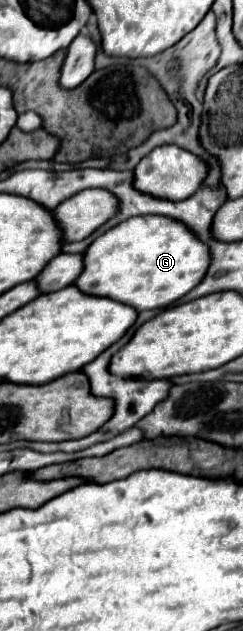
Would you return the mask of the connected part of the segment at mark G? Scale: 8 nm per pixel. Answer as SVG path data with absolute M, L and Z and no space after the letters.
M138 215L108 229L86 249L84 271L74 285L82 293L108 297L108 299L132 305L138 311L146 311L146 309L168 307L174 301L182 299L204 279L208 267L210 267L210 247L206 247L206 243L202 243L198 235L190 231L190 227L164 215Z

